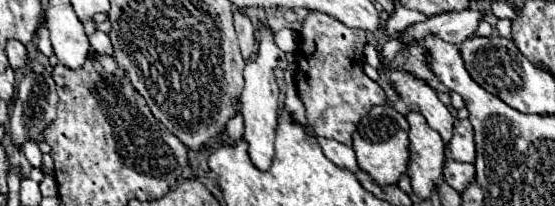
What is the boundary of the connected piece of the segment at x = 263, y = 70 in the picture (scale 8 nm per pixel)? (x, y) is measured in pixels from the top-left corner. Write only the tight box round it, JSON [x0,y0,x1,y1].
[241,23,287,171]

